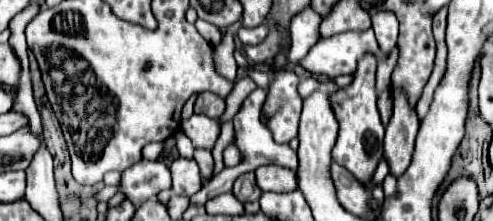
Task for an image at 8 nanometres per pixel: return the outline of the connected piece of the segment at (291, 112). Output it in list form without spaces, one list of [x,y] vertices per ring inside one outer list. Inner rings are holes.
[[[277,71],[271,79],[263,113],[269,115],[267,127],[273,131],[273,139],[277,143],[289,143],[297,137],[303,107],[303,99],[297,95],[297,83],[299,77],[295,71]]]

